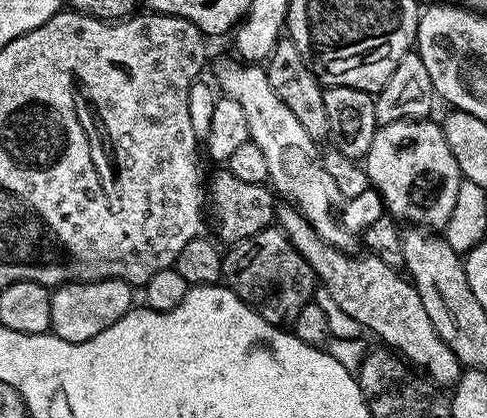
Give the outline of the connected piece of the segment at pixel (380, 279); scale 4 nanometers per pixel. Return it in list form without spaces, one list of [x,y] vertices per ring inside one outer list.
[[[292,206],[278,207],[275,220],[295,250],[303,254],[320,287],[327,289],[344,313],[355,318],[366,333],[374,332],[382,345],[396,350],[410,365],[426,368],[421,370],[427,373],[432,383],[438,386],[456,385],[463,366],[459,358],[455,358],[451,346],[439,338],[435,326],[431,326],[431,318],[427,318],[427,310],[423,310],[423,302],[419,302],[412,280],[375,255],[349,256],[353,254],[346,254],[342,249],[323,242],[323,238],[315,234],[315,230]]]

